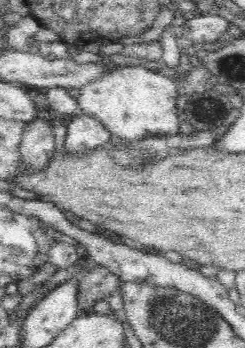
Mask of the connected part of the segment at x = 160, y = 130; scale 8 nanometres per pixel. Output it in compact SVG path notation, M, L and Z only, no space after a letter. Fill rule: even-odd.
M118 66L101 81L83 88L78 105L84 113L93 113L112 133L125 142L143 141L151 137L174 137L181 134L181 109L177 97L181 93L177 80L161 72L141 66Z

